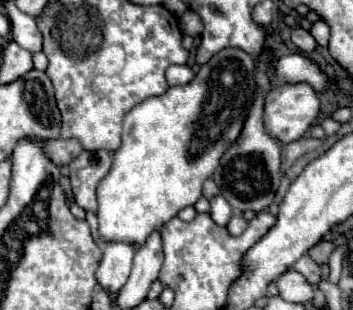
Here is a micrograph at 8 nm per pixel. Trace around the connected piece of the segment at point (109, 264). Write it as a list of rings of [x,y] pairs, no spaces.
[[[109,243],[103,251],[103,259],[97,267],[95,279],[107,293],[119,293],[125,285],[131,265],[133,265],[135,247],[127,243]]]

